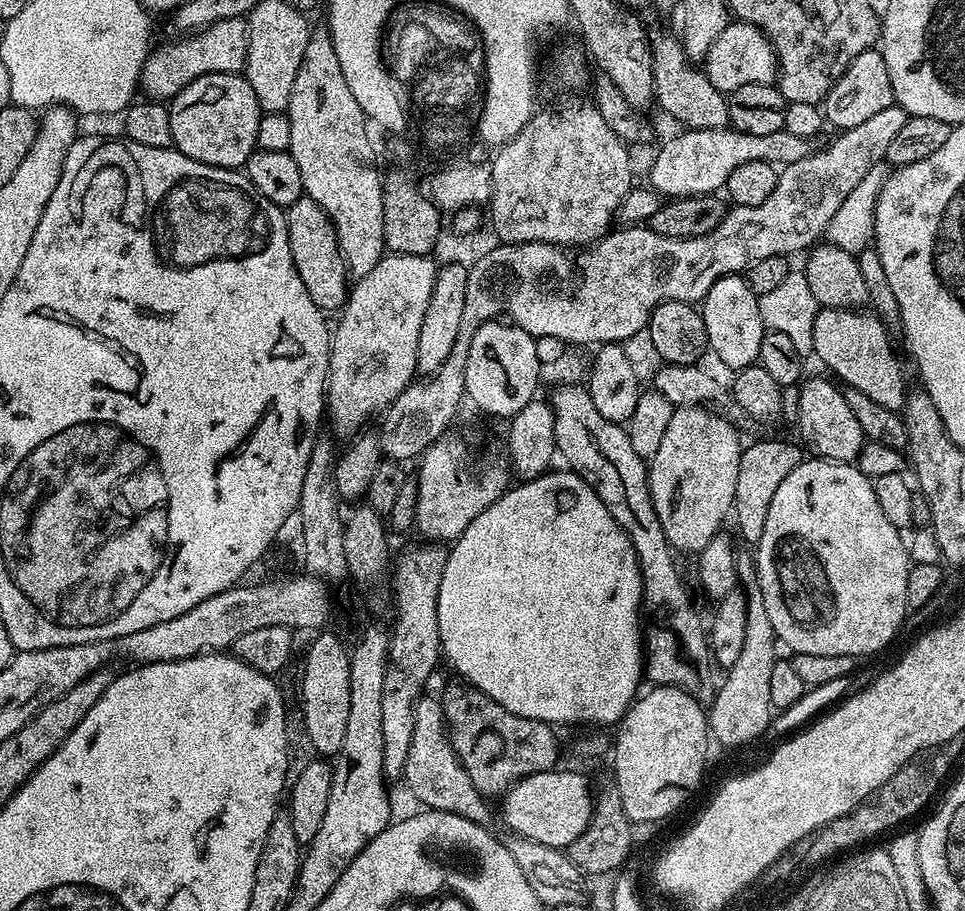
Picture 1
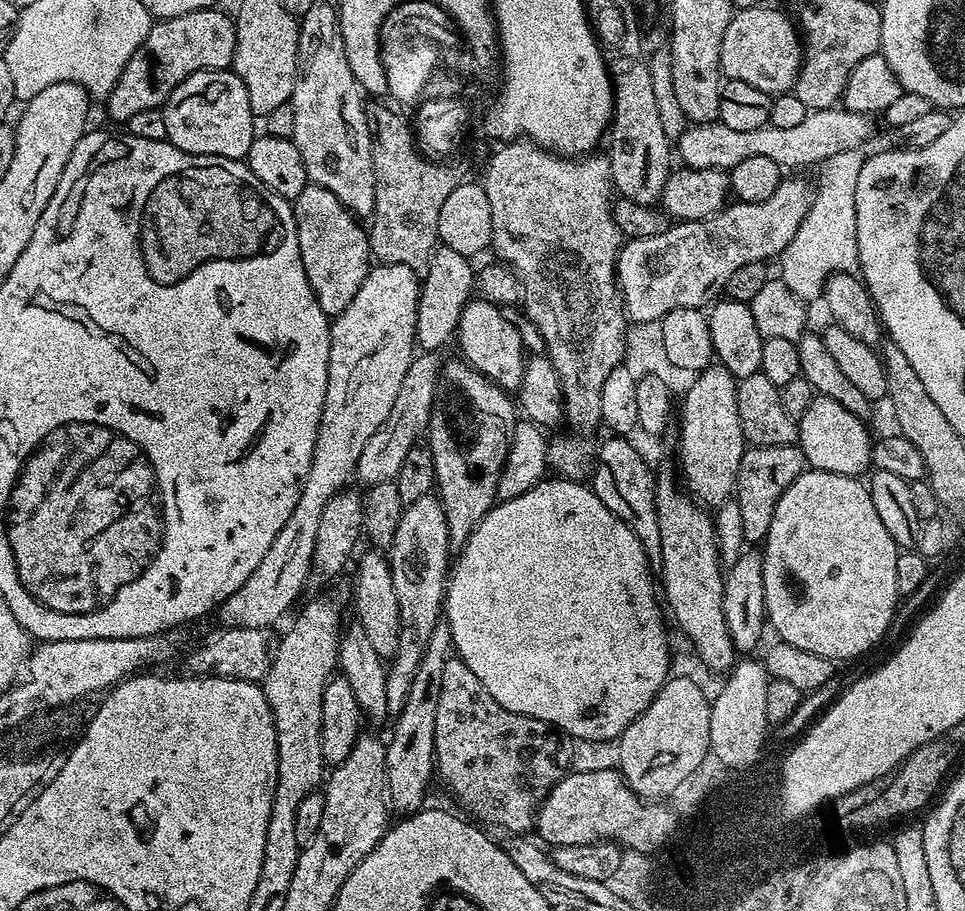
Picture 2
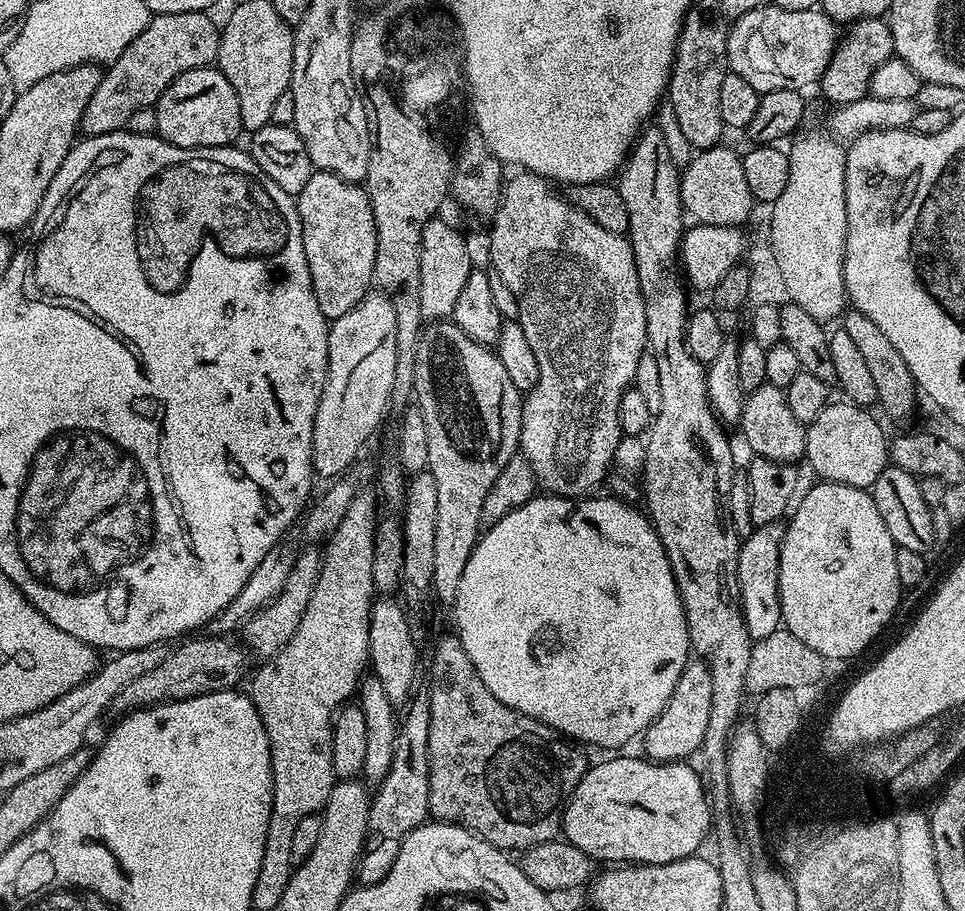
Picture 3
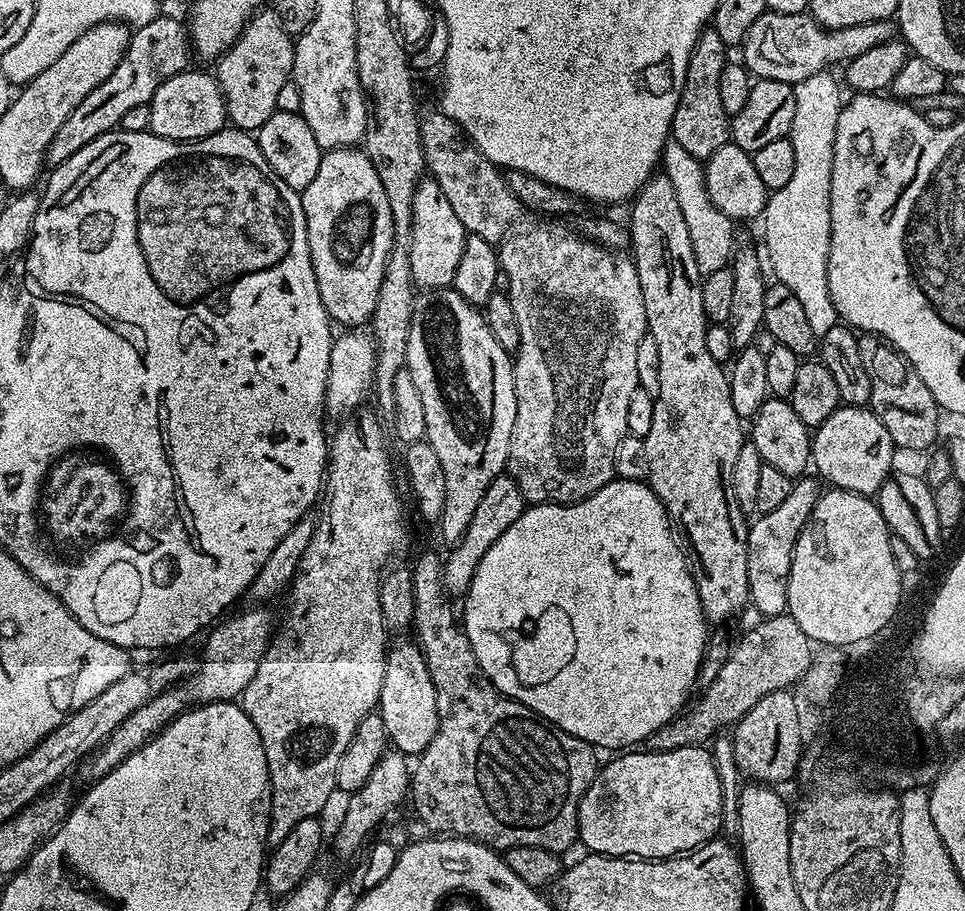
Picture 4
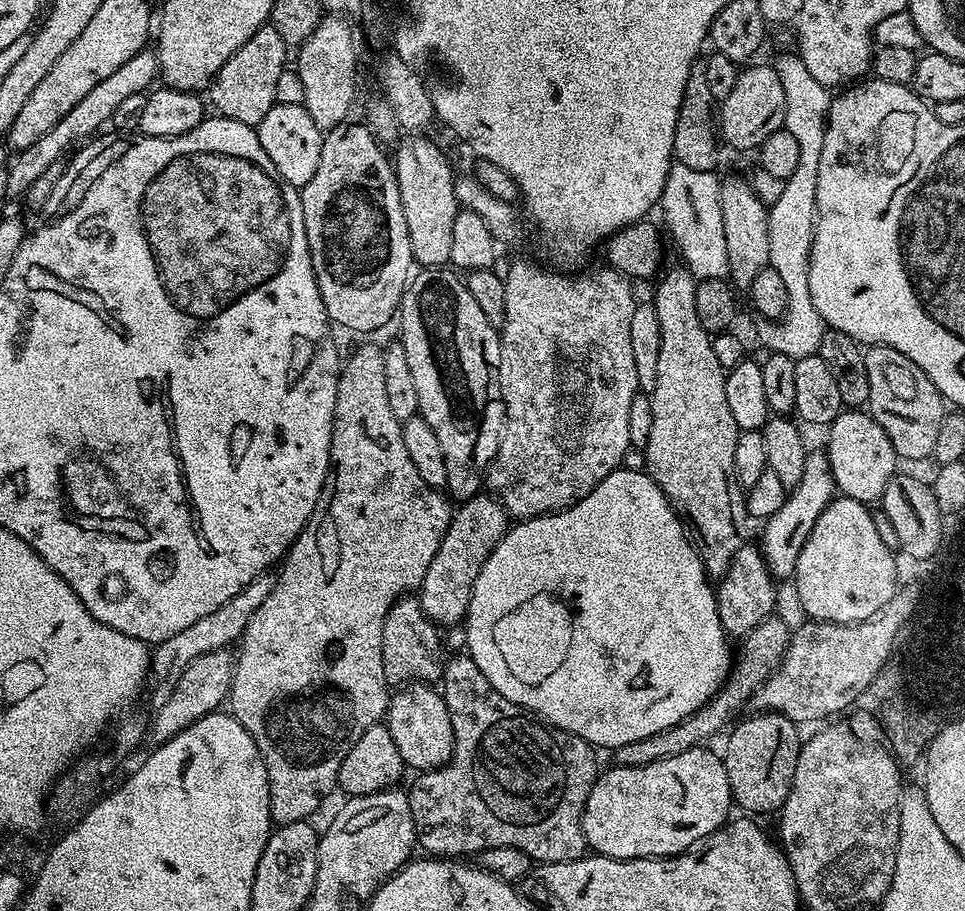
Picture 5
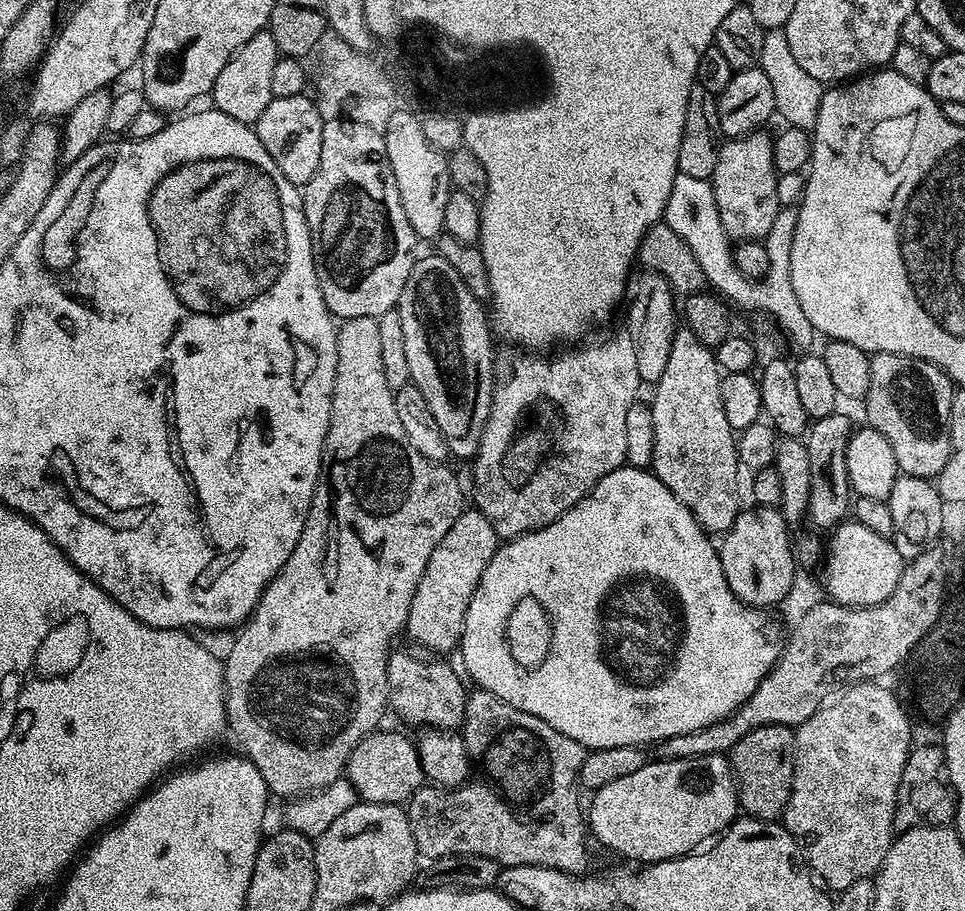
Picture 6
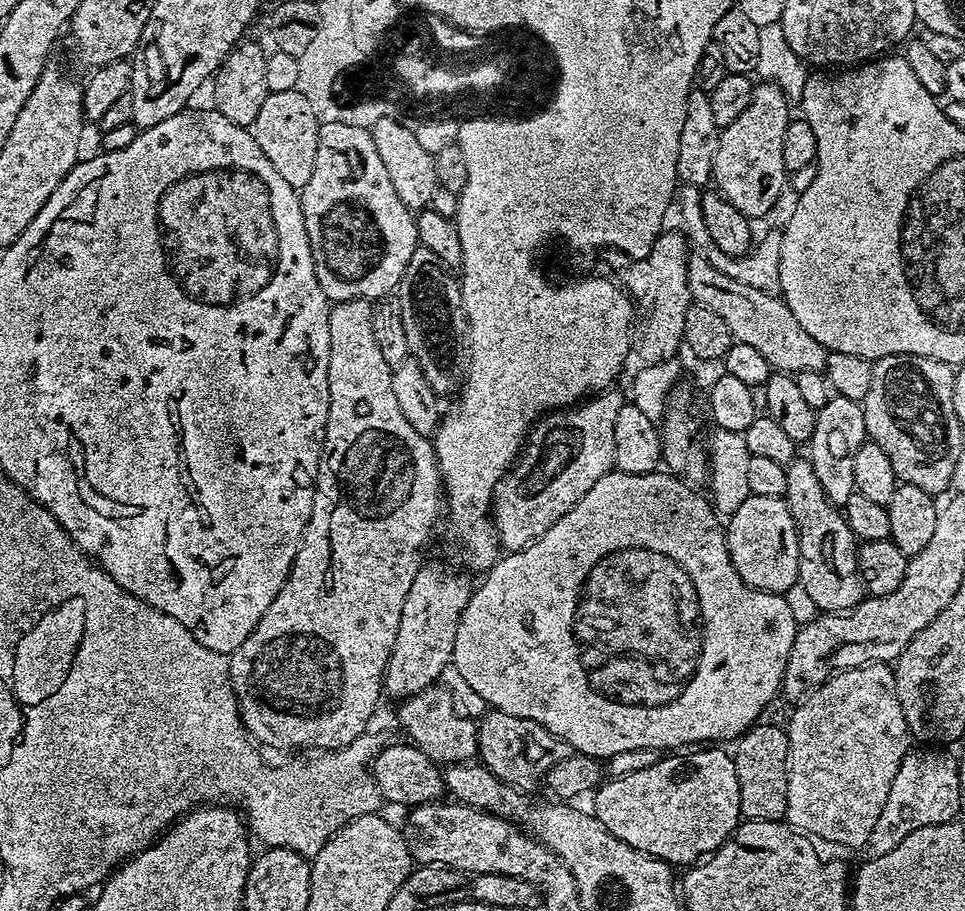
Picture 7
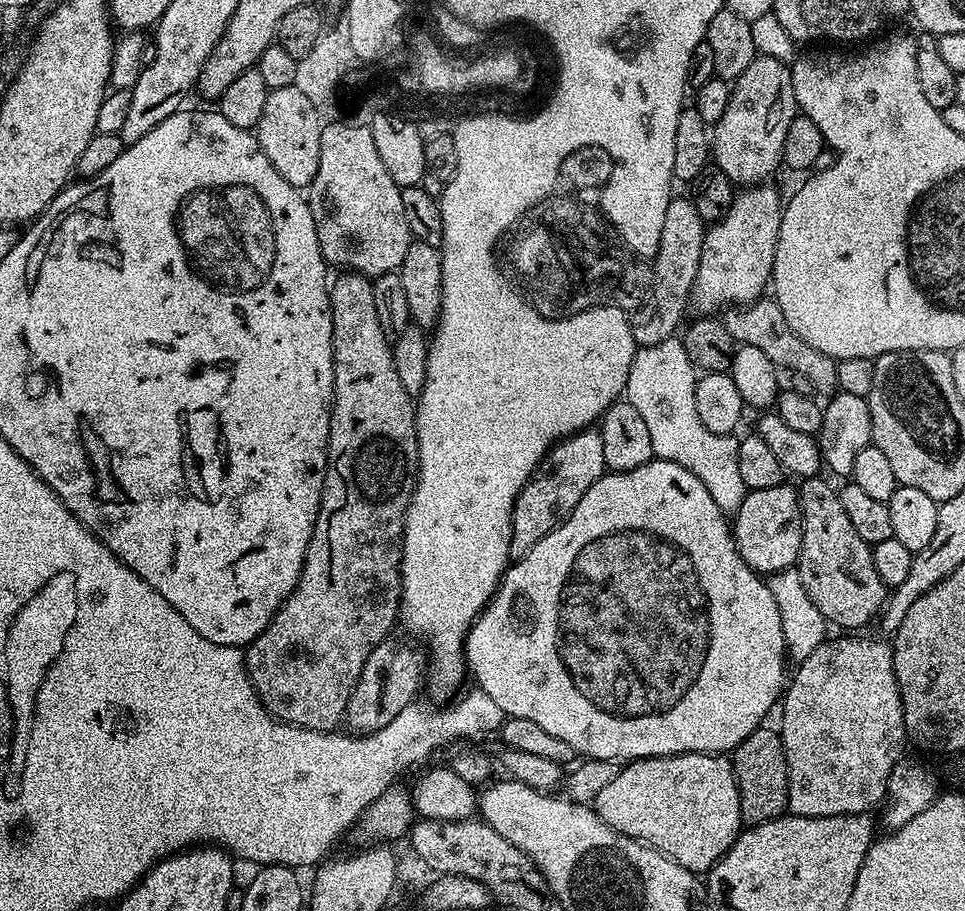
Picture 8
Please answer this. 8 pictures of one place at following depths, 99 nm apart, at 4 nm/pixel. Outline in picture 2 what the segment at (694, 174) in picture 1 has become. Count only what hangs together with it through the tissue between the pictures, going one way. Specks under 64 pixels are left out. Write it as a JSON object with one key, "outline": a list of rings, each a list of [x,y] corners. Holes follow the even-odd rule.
{"outline":[[[843,106],[809,111],[802,122],[789,129],[764,125],[758,130],[733,130],[725,124],[691,125],[676,142],[681,163],[689,168],[717,168],[730,170],[743,159],[766,157],[773,159],[781,169],[818,166],[836,154],[859,151],[871,138],[875,120],[869,113],[850,111]]]}

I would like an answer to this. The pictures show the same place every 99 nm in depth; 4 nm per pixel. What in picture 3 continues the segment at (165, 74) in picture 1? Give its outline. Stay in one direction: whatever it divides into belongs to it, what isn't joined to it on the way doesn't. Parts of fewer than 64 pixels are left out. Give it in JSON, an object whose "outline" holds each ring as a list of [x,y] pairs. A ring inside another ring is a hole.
{"outline":[[[207,11],[153,15],[146,30],[122,50],[114,63],[107,65],[94,98],[90,98],[82,114],[80,132],[89,137],[124,130],[126,121],[137,110],[146,110],[158,102],[174,78],[186,74],[186,70],[215,65],[220,28],[210,16]]]}

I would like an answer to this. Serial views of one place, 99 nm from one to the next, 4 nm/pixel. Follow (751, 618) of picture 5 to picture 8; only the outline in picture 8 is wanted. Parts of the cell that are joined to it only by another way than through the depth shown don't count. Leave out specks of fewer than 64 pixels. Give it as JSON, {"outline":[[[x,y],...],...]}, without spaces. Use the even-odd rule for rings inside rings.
{"outline":[[[791,483],[770,486],[766,490],[754,490],[744,497],[742,506],[734,514],[734,533],[736,548],[741,558],[759,575],[769,576],[773,572],[791,569],[798,561],[801,550],[802,526],[804,519],[800,513],[800,493]]]}

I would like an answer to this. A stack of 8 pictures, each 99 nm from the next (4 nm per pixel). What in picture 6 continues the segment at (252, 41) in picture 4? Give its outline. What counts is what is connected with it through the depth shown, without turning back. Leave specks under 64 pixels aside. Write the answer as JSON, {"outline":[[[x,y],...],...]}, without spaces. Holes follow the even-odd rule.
{"outline":[[[263,30],[254,34],[233,53],[230,62],[222,66],[222,74],[218,74],[210,93],[210,99],[216,103],[213,104],[215,111],[230,114],[230,118],[243,124],[255,125],[256,120],[262,118],[262,110],[266,110],[274,98],[270,85],[274,66],[280,61],[281,55],[271,32]]]}

